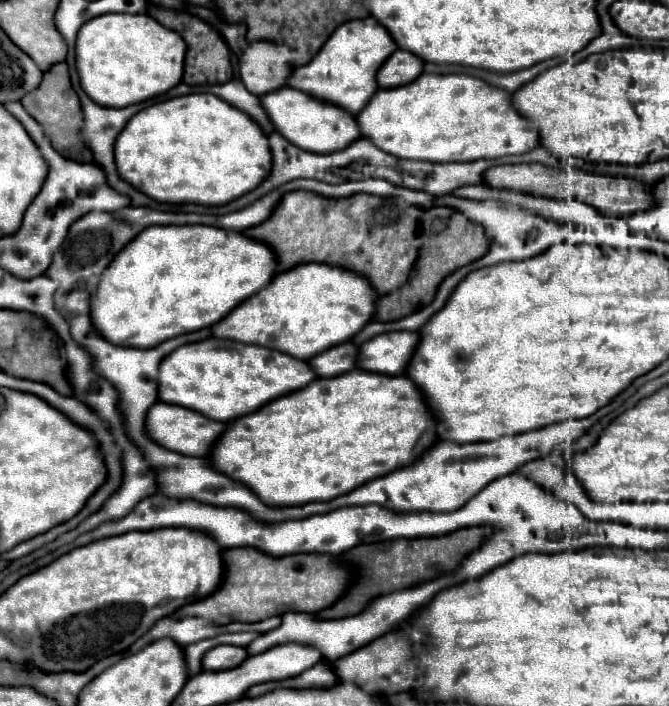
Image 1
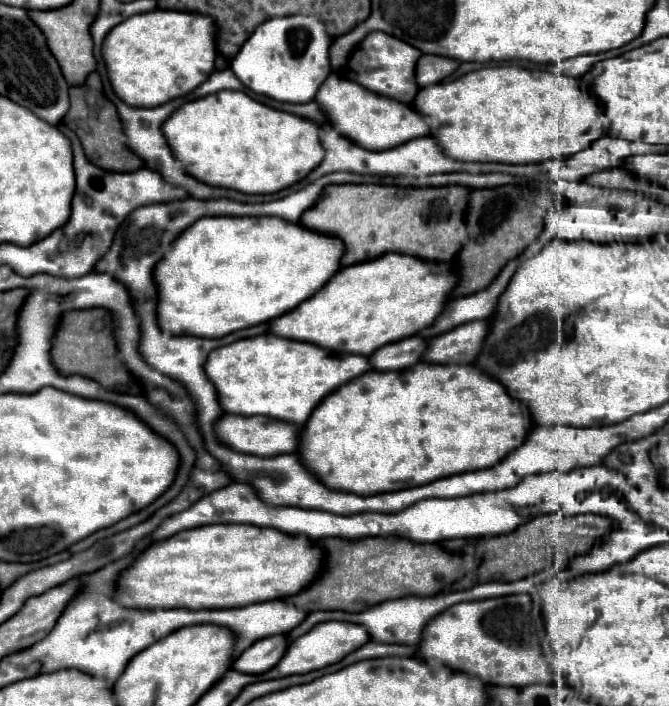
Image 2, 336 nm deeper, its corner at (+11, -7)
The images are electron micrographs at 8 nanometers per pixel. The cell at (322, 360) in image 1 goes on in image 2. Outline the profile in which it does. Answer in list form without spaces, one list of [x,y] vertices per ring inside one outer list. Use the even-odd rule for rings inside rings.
[[[410,336],[392,344],[386,344],[384,348],[378,348],[374,354],[368,356],[368,362],[374,370],[404,370],[412,366],[414,362],[420,362],[420,356],[426,348],[424,338]]]

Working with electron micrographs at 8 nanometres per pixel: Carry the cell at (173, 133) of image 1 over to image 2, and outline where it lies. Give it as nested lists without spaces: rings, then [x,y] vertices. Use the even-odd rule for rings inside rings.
[[[222,90],[182,104],[164,120],[162,134],[188,176],[242,194],[274,194],[288,188],[302,180],[324,156],[314,122],[268,108],[238,90]]]

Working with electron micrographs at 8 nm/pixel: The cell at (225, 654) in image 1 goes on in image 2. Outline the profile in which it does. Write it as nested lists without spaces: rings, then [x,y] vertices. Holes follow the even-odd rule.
[[[270,636],[254,642],[250,648],[246,648],[240,658],[232,664],[234,670],[244,674],[264,674],[276,660],[280,660],[280,654],[284,654],[284,648],[288,648],[288,642],[284,636]]]

